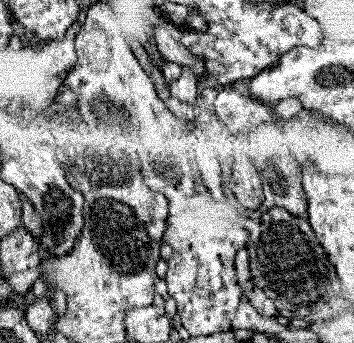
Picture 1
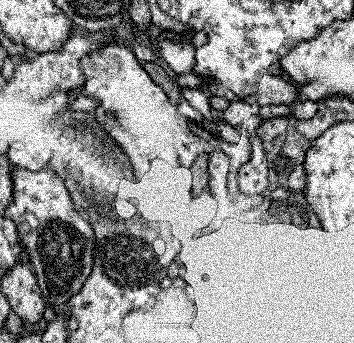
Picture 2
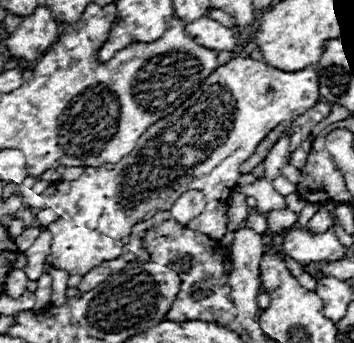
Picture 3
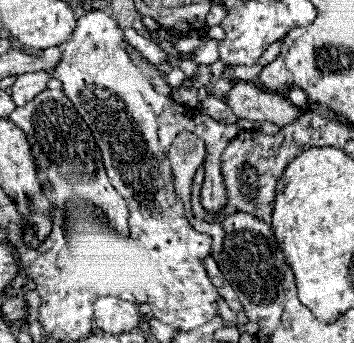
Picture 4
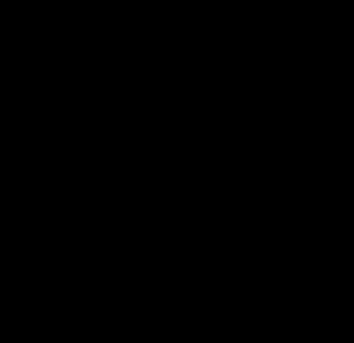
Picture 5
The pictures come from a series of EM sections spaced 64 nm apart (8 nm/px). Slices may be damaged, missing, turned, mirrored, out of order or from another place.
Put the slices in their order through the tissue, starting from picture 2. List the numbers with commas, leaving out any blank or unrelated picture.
2, 1, 4, 3

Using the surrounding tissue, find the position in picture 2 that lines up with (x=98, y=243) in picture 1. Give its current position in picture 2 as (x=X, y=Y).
(x=104, y=270)

